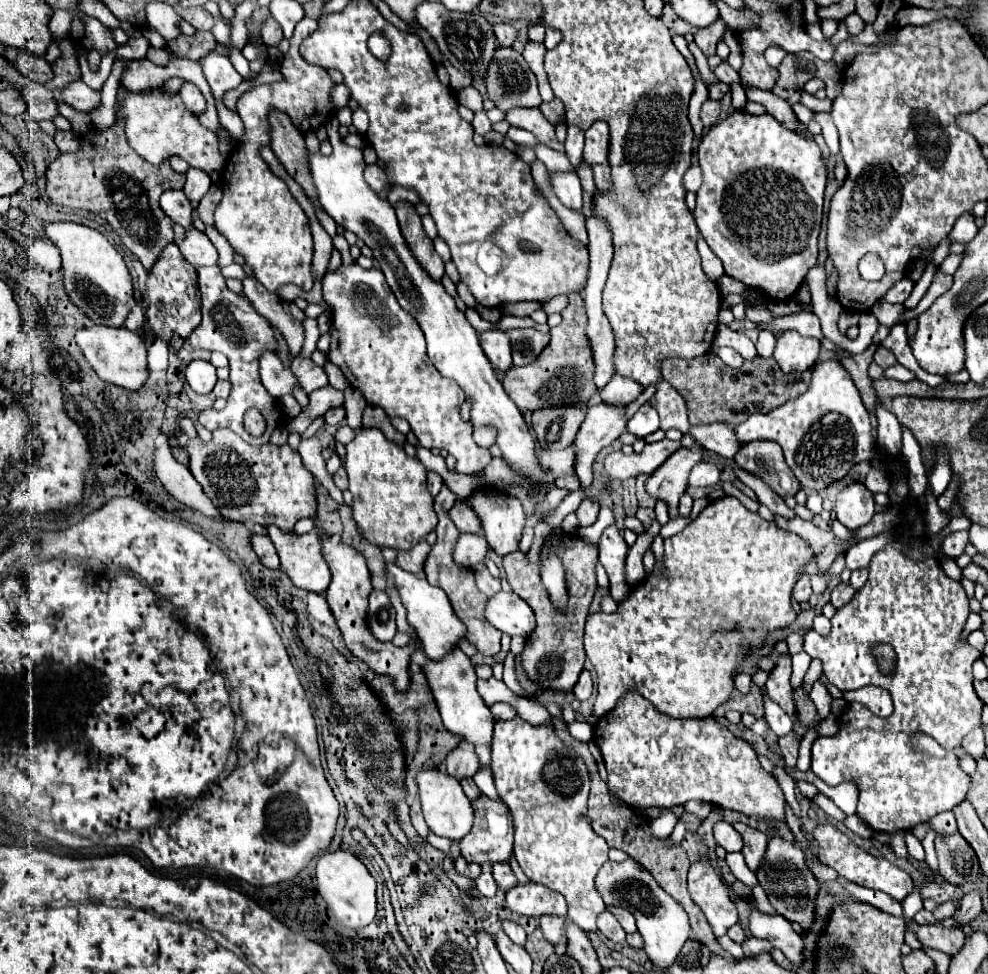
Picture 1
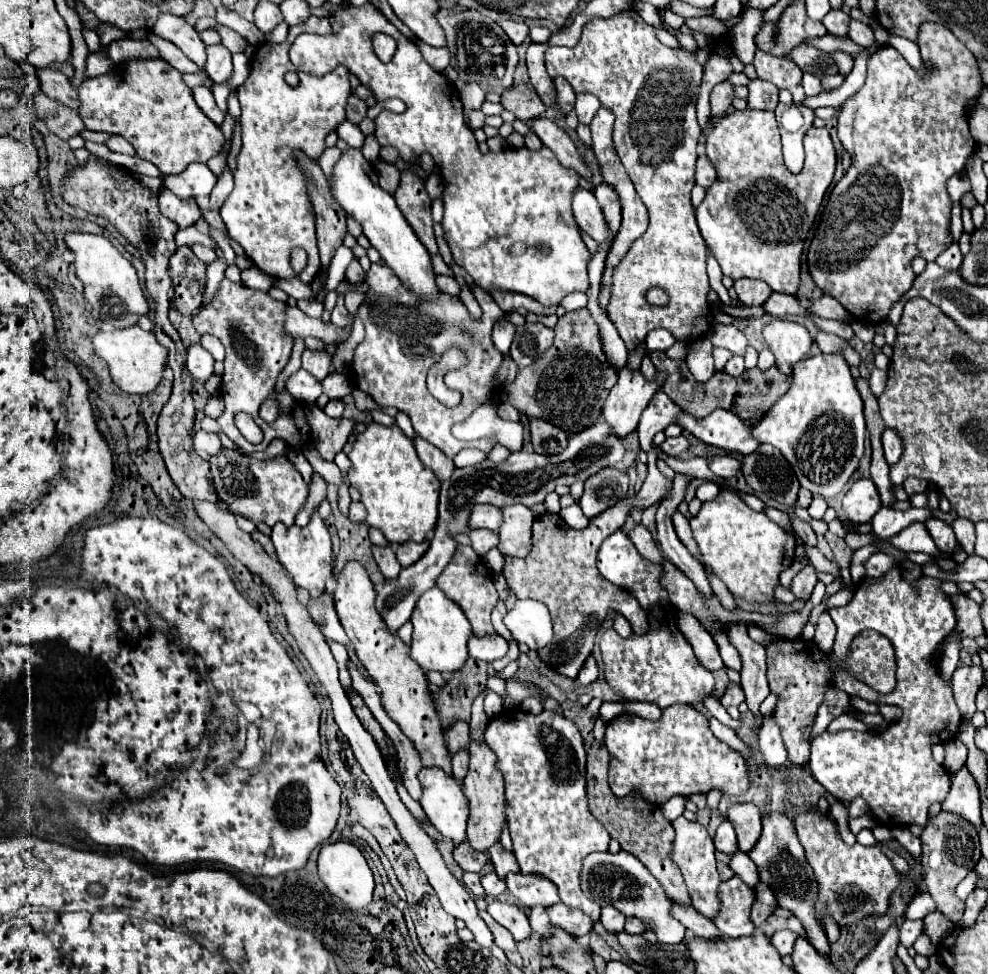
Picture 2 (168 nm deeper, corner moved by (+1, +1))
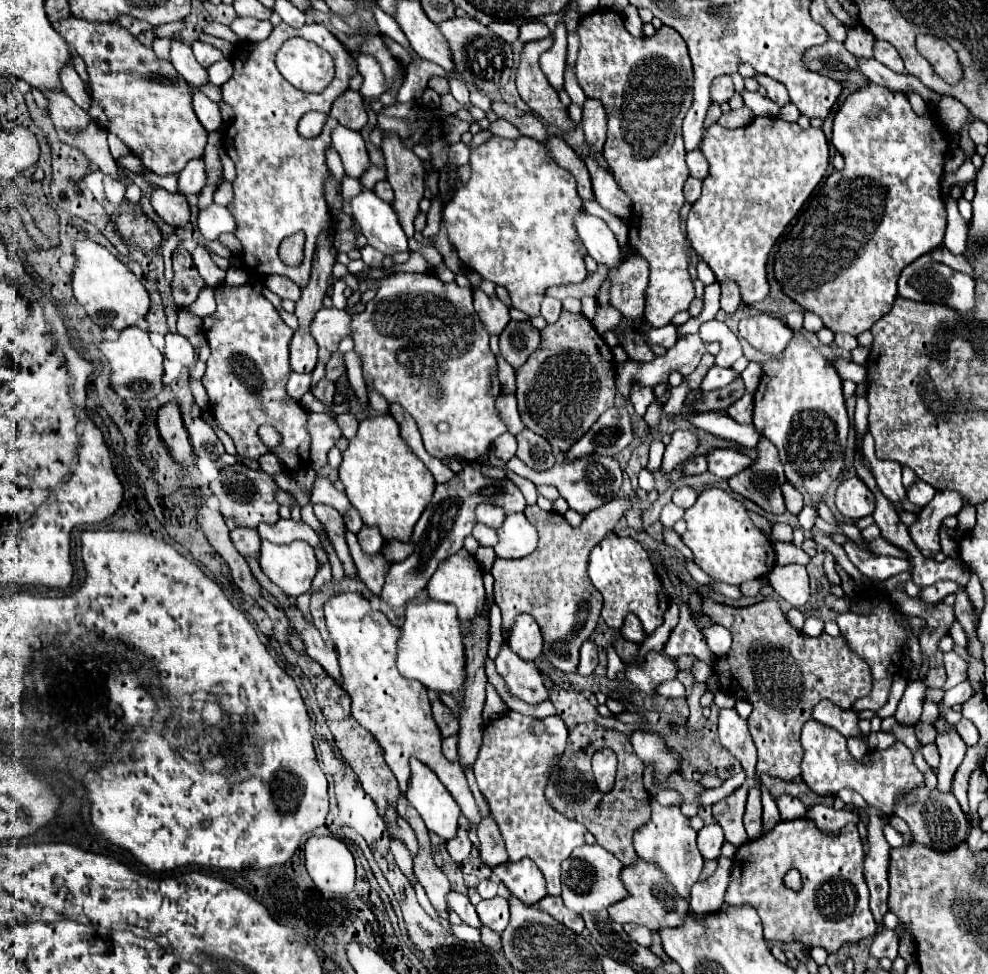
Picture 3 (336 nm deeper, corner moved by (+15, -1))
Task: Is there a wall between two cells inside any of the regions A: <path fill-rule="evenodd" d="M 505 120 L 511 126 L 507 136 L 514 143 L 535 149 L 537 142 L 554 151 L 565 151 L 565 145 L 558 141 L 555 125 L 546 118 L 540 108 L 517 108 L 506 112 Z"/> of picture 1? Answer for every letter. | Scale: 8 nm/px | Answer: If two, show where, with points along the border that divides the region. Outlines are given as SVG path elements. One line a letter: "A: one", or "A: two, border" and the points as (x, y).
A: two, border (511, 126), (515, 125), (525, 128), (537, 141)

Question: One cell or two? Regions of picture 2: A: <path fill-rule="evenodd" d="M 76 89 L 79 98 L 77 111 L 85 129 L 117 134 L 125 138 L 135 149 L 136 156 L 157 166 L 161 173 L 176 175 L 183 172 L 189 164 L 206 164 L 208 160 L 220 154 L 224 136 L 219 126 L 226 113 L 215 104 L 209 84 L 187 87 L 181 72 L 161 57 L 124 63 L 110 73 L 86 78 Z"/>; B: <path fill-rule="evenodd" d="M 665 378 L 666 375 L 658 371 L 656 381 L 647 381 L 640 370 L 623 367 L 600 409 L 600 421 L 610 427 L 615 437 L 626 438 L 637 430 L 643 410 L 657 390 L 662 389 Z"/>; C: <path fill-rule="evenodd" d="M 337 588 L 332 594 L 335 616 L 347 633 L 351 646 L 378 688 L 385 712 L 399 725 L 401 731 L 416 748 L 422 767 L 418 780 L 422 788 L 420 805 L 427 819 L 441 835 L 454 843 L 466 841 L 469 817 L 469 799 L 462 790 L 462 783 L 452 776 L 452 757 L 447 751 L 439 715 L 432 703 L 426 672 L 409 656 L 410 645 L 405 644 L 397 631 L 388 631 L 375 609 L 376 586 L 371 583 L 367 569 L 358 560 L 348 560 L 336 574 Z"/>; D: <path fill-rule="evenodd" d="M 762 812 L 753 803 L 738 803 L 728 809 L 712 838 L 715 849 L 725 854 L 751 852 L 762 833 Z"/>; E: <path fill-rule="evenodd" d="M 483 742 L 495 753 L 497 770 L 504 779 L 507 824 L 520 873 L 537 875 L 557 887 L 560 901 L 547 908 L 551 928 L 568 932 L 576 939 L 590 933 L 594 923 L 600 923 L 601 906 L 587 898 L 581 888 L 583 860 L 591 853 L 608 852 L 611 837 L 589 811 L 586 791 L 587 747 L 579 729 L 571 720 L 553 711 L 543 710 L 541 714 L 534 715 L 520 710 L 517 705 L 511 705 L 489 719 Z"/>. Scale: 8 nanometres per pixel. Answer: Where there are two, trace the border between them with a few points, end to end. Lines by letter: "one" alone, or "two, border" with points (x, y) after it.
A: two, border (191, 88), (191, 97), (195, 105), (218, 127)
B: one
C: two, border (422, 767), (440, 767), (447, 774), (451, 775)
D: two, border (725, 817), (736, 834), (738, 850)
E: two, border (559, 901), (573, 908), (578, 908), (593, 923)

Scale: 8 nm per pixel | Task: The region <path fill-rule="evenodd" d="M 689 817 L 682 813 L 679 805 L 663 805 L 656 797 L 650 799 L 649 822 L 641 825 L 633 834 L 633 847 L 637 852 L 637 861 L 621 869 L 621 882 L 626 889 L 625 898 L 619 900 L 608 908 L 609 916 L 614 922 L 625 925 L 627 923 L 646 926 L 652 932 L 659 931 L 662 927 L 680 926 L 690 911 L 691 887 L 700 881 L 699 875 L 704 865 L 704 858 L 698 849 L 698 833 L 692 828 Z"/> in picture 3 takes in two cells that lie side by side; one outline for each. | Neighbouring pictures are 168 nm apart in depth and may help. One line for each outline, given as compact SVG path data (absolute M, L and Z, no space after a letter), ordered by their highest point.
M653 796L650 799L649 822L642 824L632 838L638 857L661 867L669 883L672 883L683 899L690 899L691 887L700 881L699 875L704 865L704 858L697 844L698 833L689 820L679 805L663 805Z
M637 857L637 861L621 869L621 882L626 889L625 898L619 900L608 908L609 916L614 922L625 925L627 923L646 926L652 932L659 931L662 927L680 926L685 920L690 903L677 893L672 883L669 883L666 874L655 862L649 862Z

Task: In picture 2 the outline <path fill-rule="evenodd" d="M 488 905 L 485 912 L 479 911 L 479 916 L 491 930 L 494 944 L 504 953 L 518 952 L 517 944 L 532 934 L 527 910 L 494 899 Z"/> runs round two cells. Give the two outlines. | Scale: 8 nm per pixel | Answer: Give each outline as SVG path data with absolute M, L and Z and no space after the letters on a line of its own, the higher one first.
M494 899L489 900L488 905L486 912L496 920L496 923L505 927L517 943L531 936L532 932L527 918L527 910L522 909L519 905L501 903Z
M479 911L479 916L485 921L489 930L491 930L492 936L494 937L494 944L496 944L496 946L499 946L504 953L518 952L517 941L513 939L512 934L506 930L505 927L496 923L496 920L486 911Z

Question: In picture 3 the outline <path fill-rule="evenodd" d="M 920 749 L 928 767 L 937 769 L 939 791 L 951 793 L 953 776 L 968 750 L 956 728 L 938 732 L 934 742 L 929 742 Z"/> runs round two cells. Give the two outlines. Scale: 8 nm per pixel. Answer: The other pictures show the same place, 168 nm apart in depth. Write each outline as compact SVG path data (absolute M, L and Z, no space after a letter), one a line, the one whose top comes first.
M951 728L946 732L938 732L933 743L939 749L940 755L940 764L936 768L939 791L951 793L953 776L958 766L961 765L968 747L957 733L956 728Z
M929 742L927 745L922 746L920 749L925 762L927 762L928 767L931 767L931 769L936 769L940 764L939 749L937 749L936 744Z

